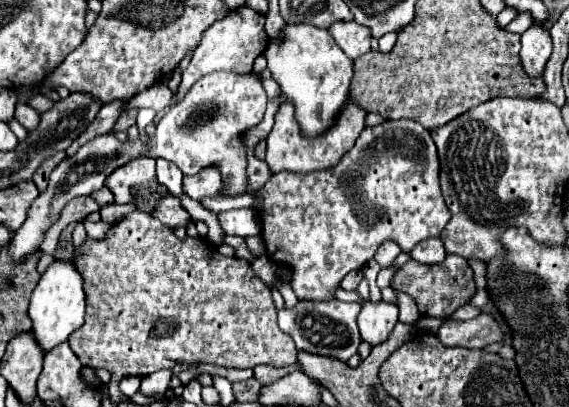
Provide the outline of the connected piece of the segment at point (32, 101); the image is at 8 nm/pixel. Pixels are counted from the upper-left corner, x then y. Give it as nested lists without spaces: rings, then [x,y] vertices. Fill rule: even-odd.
[[[34,95],[34,97],[30,97],[26,103],[28,103],[28,105],[32,105],[38,113],[48,111],[48,107],[50,107],[50,105],[54,105],[54,101],[50,101],[50,99],[48,99],[48,97],[44,97],[44,95]]]

